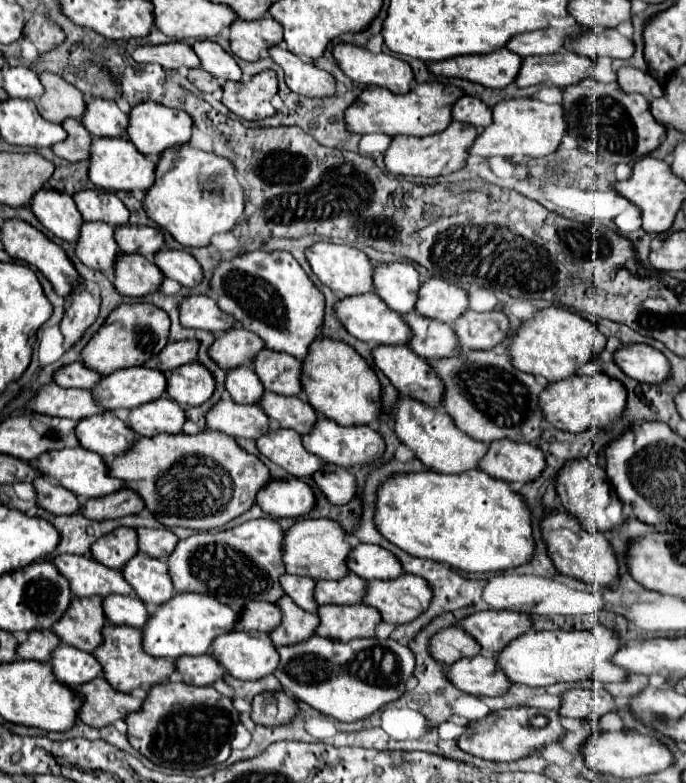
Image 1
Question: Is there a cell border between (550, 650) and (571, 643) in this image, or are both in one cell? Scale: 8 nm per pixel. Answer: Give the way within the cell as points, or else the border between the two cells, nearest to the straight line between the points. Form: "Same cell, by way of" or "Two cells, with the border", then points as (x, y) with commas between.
Same cell, by way of (560, 647)

